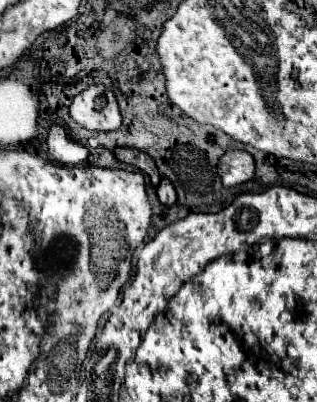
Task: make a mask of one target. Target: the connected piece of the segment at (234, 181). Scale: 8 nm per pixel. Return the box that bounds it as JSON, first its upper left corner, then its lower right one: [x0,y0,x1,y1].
[218,150,254,188]

